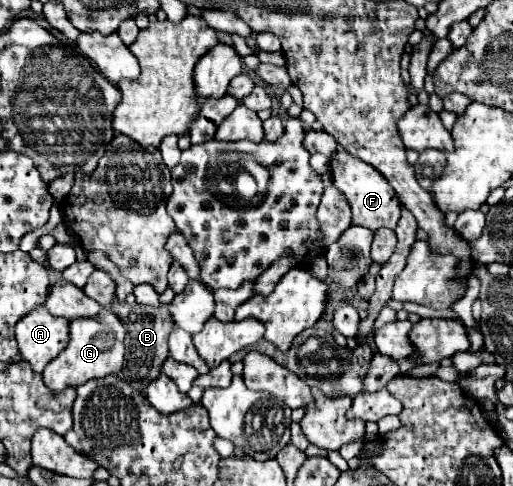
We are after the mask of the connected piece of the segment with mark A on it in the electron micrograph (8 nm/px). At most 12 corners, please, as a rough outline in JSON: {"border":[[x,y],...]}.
{"border":[[46,307],[16,325],[22,357],[36,373],[66,349],[70,321]]}

